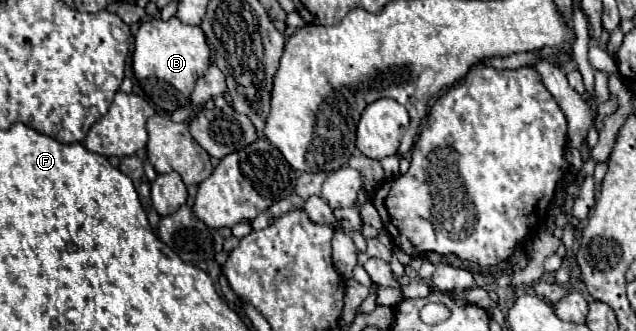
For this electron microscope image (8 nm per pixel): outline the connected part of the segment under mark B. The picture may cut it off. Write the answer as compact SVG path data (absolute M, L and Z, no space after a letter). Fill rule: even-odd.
M177 16L171 20L147 20L141 24L135 36L133 72L143 88L145 96L165 112L173 112L191 102L191 92L199 76L211 64L211 48L199 26L183 24Z

